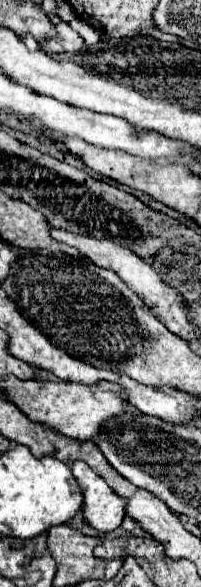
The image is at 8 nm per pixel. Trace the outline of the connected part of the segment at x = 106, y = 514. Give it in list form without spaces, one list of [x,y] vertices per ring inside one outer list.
[[[74,461],[72,473],[84,495],[84,523],[100,533],[118,529],[124,519],[126,501],[122,501],[84,461]]]

